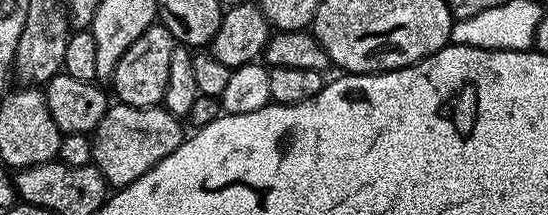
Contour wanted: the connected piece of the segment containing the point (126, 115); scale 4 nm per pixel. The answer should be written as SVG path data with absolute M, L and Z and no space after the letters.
M111 105L92 135L93 165L97 166L111 187L121 188L132 184L140 180L140 176L147 174L153 166L160 164L160 160L164 160L168 152L172 152L182 143L182 125L179 119L169 114L161 105L144 108Z

